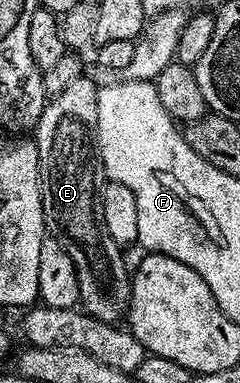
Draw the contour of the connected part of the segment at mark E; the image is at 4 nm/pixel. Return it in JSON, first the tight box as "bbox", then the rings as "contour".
{"bbox":[35,76,131,323],"contour":[[[82,76],[67,84],[63,92],[52,95],[46,101],[45,110],[35,127],[35,141],[39,168],[41,169],[41,203],[48,237],[53,238],[71,256],[79,284],[79,306],[95,320],[120,323],[129,313],[129,287],[131,274],[125,271],[121,259],[122,247],[111,240],[107,224],[103,224],[103,188],[106,184],[105,169],[101,167],[101,153],[97,147],[97,92],[98,83]]]}

